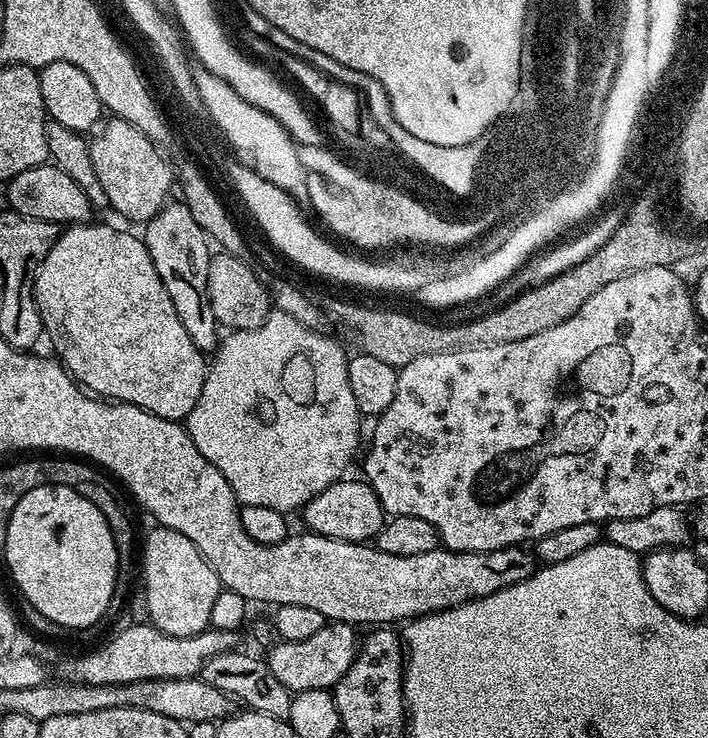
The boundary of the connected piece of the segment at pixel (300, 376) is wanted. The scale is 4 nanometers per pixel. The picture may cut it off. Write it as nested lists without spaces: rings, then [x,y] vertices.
[[[269,311],[268,317],[262,322],[262,326],[251,328],[250,330],[229,331],[221,339],[215,353],[216,361],[207,365],[203,375],[204,385],[202,394],[198,394],[198,402],[194,402],[194,410],[190,410],[186,427],[194,446],[202,450],[202,458],[210,462],[230,482],[230,490],[234,490],[237,501],[241,505],[250,506],[270,506],[270,510],[278,510],[285,514],[292,514],[292,511],[303,509],[314,497],[326,486],[330,486],[334,481],[341,479],[348,468],[348,463],[352,460],[352,455],[356,452],[356,447],[360,444],[360,421],[362,415],[358,408],[358,403],[354,400],[353,391],[350,388],[350,380],[347,377],[347,366],[349,357],[340,349],[340,344],[336,340],[331,340],[328,336],[323,336],[323,331],[302,326],[302,322],[290,318],[290,314]]]

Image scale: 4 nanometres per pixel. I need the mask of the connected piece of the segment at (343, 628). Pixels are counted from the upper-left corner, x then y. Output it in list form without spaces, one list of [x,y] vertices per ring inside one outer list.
[[[329,623],[318,634],[302,642],[280,640],[267,649],[266,663],[270,674],[282,682],[289,692],[295,694],[302,690],[335,689],[336,683],[350,670],[358,647],[357,629],[350,624]]]

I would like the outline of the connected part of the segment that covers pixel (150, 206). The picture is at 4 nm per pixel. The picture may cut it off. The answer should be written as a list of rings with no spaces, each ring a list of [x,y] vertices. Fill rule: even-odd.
[[[105,119],[96,134],[90,140],[90,159],[98,182],[102,182],[102,190],[106,190],[108,208],[128,220],[137,220],[137,225],[147,224],[169,203],[171,196],[168,195],[174,192],[173,165],[171,168],[157,144],[146,138],[142,130],[130,126],[130,122]]]

